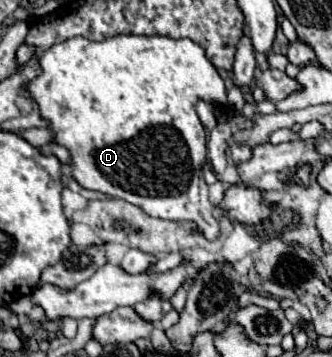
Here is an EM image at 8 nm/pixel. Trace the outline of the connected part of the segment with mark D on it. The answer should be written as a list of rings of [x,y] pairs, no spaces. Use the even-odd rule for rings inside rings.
[[[77,36],[77,38],[69,38],[61,44],[55,44],[53,48],[49,48],[41,60],[39,60],[43,72],[41,76],[37,76],[31,84],[29,84],[29,90],[31,90],[31,96],[33,100],[39,104],[39,110],[41,110],[41,116],[45,120],[51,122],[51,128],[53,132],[57,134],[57,144],[65,146],[69,152],[71,152],[71,174],[73,178],[83,186],[83,188],[89,188],[89,190],[99,190],[107,196],[113,196],[113,198],[123,198],[139,208],[143,208],[149,216],[155,216],[155,218],[163,218],[163,220],[173,220],[173,222],[179,222],[179,220],[191,220],[195,222],[201,230],[203,230],[203,236],[207,240],[217,240],[219,238],[219,222],[217,218],[211,214],[211,202],[209,202],[209,192],[207,192],[207,184],[203,180],[203,162],[205,162],[205,142],[207,142],[207,134],[205,134],[205,128],[195,112],[195,104],[199,100],[203,102],[209,102],[209,104],[227,104],[227,92],[225,92],[225,84],[223,84],[223,78],[219,76],[217,68],[209,62],[209,58],[205,56],[205,50],[195,44],[193,40],[173,40],[173,38],[167,38],[167,36],[113,36],[113,38],[107,38],[103,42],[91,42],[83,36]]]

